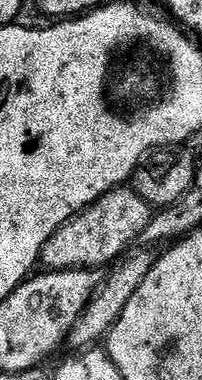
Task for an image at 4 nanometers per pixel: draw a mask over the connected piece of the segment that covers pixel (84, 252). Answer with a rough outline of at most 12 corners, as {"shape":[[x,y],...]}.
{"shape":[[111,189],[66,222],[43,268],[103,270],[143,238],[152,206]]}

